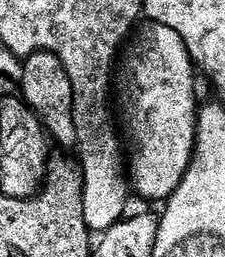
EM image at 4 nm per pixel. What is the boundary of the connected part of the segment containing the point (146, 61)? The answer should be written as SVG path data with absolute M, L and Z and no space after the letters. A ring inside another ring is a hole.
M156 24L146 27L141 39L130 45L120 59L115 94L121 97L124 137L133 141L133 162L131 158L127 166L132 189L145 198L168 200L189 173L197 149L199 70L175 28Z

